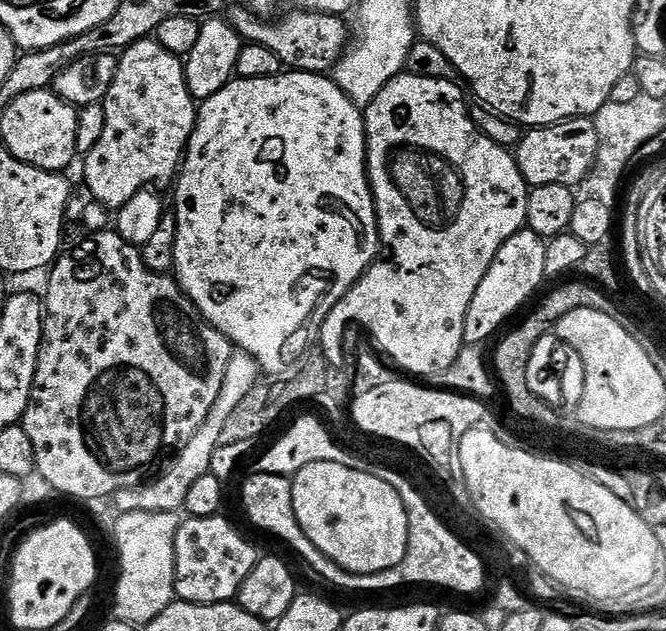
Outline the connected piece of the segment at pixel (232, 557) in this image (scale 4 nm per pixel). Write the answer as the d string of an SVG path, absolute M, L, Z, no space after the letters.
M217 514L214 516L193 516L191 518L185 519L181 523L180 528L176 532L176 537L174 538L174 568L173 568L173 590L175 592L176 600L185 600L188 604L222 604L225 602L232 602L237 599L240 587L244 579L250 574L250 570L255 566L258 553L256 553L256 548L251 544L250 541L244 540L244 536L231 524L228 520L223 520L223 515Z

